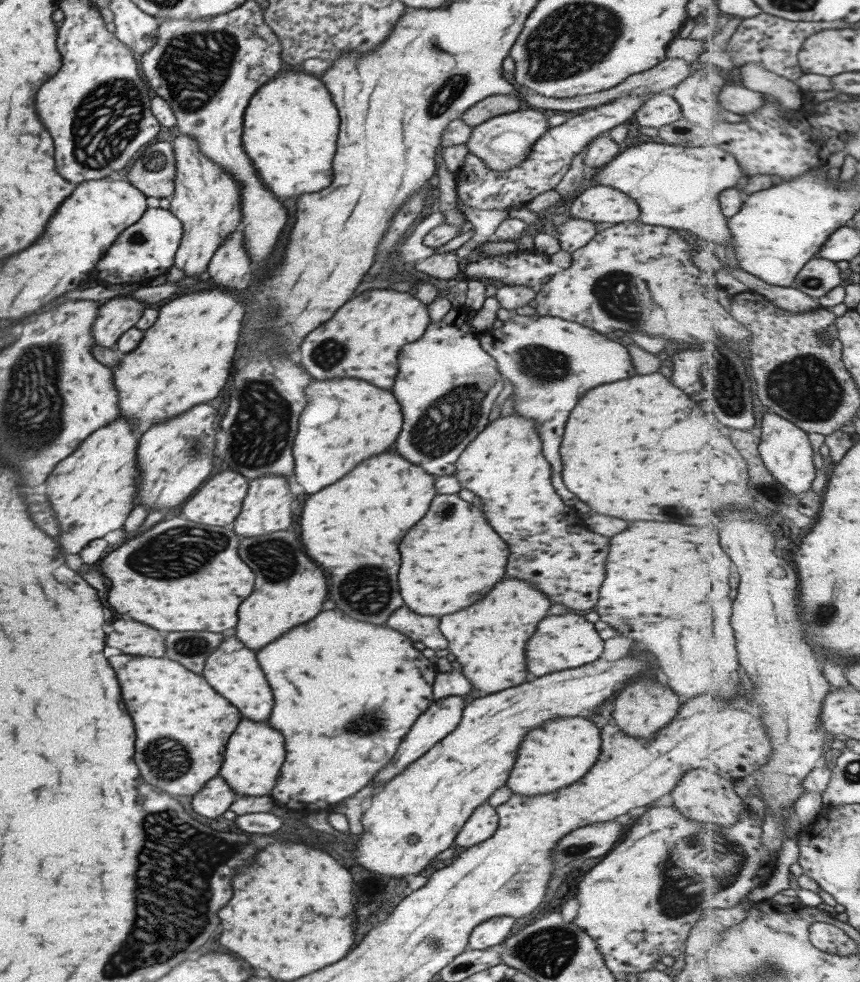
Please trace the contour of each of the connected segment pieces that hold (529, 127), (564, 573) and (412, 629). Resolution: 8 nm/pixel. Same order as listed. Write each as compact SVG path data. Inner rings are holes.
M533 106L528 109L519 109L512 113L500 114L489 118L481 124L472 127L469 139L465 141L465 146L469 150L468 154L477 156L487 168L491 170L509 170L517 166L525 156L533 143L547 130L547 116Z
M513 412L499 416L481 430L461 451L455 461L455 478L460 486L471 491L481 502L481 514L499 538L509 546L505 578L529 582L551 603L563 604L569 610L587 610L595 606L603 582L605 556L609 538L590 531L575 508L563 504L549 484L549 464L541 456L541 438L537 438L531 418Z
M401 605L387 618L385 624L405 634L412 642L421 642L429 650L447 648L448 642L439 631L438 618L435 616L423 616Z

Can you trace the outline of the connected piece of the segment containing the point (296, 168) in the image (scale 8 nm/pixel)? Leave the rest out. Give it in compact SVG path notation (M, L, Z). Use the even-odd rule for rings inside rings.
M289 71L263 84L243 113L241 145L261 179L276 199L317 192L331 183L339 117L320 78Z

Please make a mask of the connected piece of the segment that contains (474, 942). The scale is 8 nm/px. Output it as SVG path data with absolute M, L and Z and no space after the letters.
M493 916L477 924L468 936L467 946L473 950L485 950L499 944L509 936L515 919L511 916Z

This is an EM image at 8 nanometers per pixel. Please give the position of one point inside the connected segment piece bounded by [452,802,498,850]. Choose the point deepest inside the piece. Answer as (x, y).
(482, 823)

